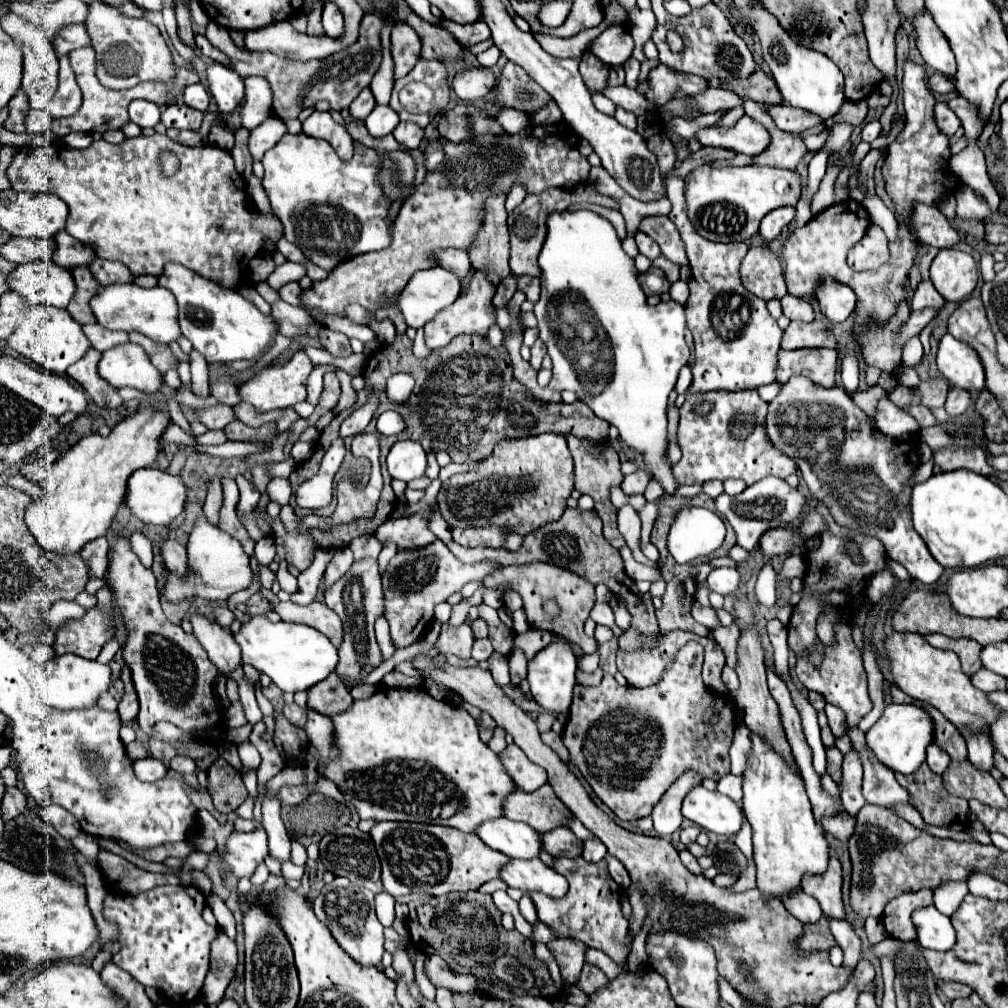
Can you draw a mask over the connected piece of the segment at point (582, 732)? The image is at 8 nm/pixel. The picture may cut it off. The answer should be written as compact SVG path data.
M687 642L667 666L663 678L649 688L619 686L611 674L595 688L575 686L573 704L563 730L563 744L569 750L569 762L579 768L597 798L625 822L635 822L651 814L653 806L687 768L693 768L701 778L719 782L729 772L729 746L735 730L735 704L729 696L711 694L701 680L703 646Z

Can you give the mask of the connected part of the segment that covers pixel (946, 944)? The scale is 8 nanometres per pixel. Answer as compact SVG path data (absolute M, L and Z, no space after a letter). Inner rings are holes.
M935 906L915 910L913 922L917 928L917 940L929 950L951 950L955 946L955 930L951 920L943 916Z

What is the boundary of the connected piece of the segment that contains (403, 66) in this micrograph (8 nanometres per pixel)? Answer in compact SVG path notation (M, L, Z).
M397 22L393 26L391 56L395 60L395 78L403 78L421 58L419 34L407 22Z

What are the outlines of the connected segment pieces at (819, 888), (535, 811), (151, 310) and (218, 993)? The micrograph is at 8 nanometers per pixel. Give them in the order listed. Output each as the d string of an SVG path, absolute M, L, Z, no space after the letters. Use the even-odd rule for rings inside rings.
M829 856L829 868L825 874L807 874L801 880L801 888L819 902L825 916L845 918L841 900L841 864L837 856Z
M541 786L535 792L509 792L503 800L503 814L509 820L525 822L539 832L553 830L557 826L567 826L569 808L555 796L551 786Z
M115 282L111 286L101 288L89 302L97 322L107 330L125 330L125 332L141 332L155 342L169 344L179 338L181 330L177 324L177 302L175 296L167 288L141 288L133 282Z
M219 934L219 938L211 944L211 968L205 978L205 986L201 990L201 1000L205 1004L211 1006L221 1002L225 988L235 976L235 966L237 966L237 946L231 938Z

